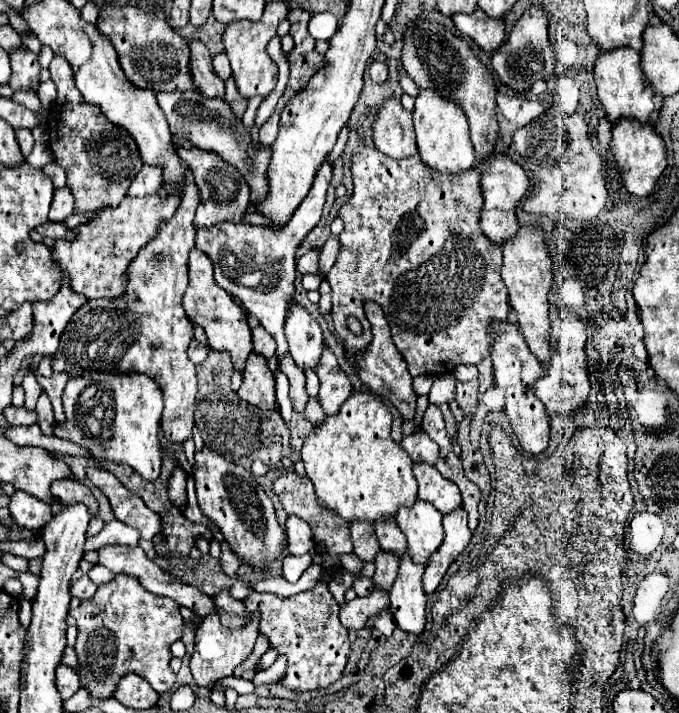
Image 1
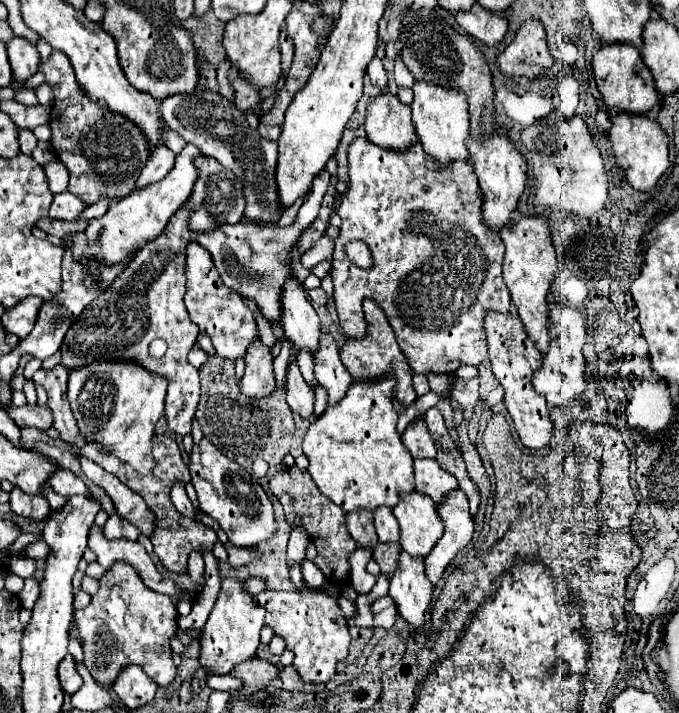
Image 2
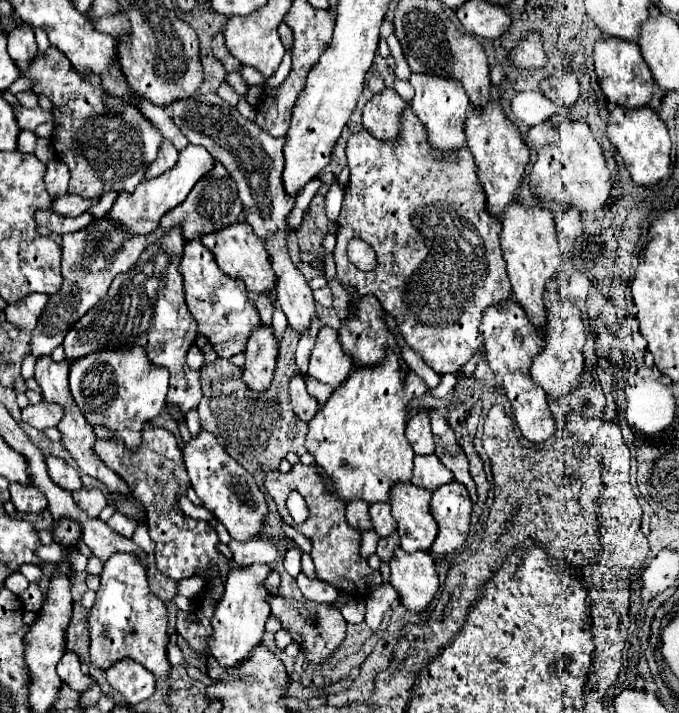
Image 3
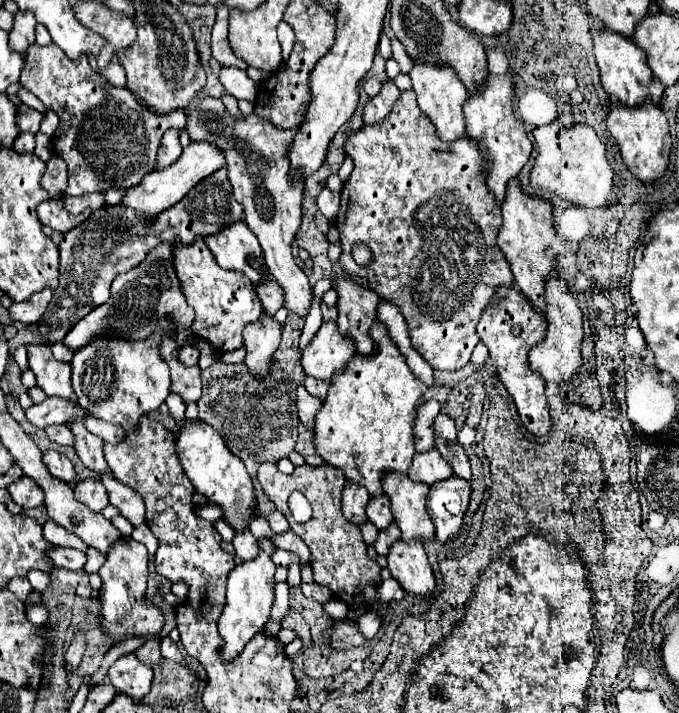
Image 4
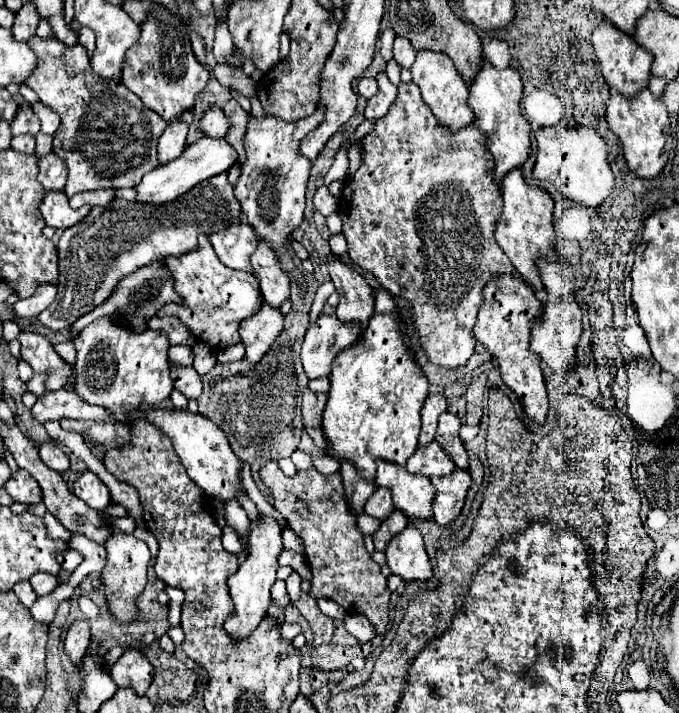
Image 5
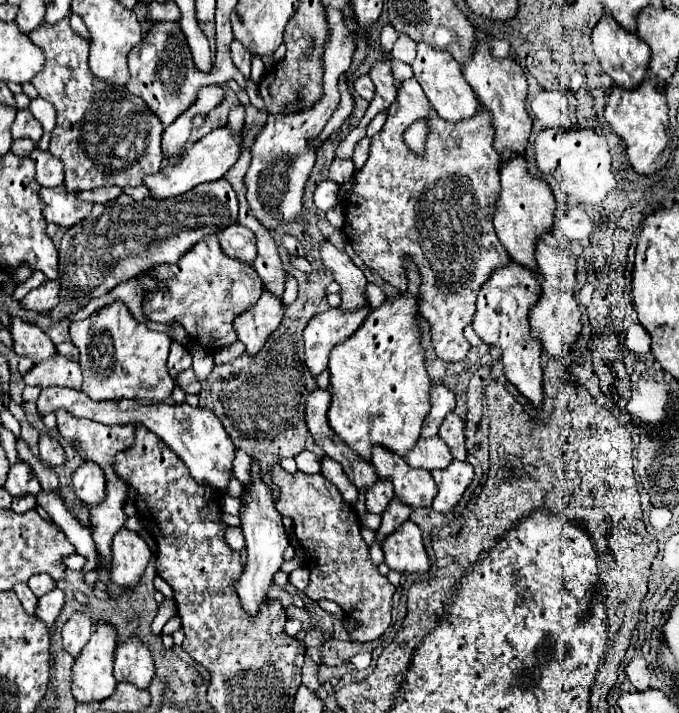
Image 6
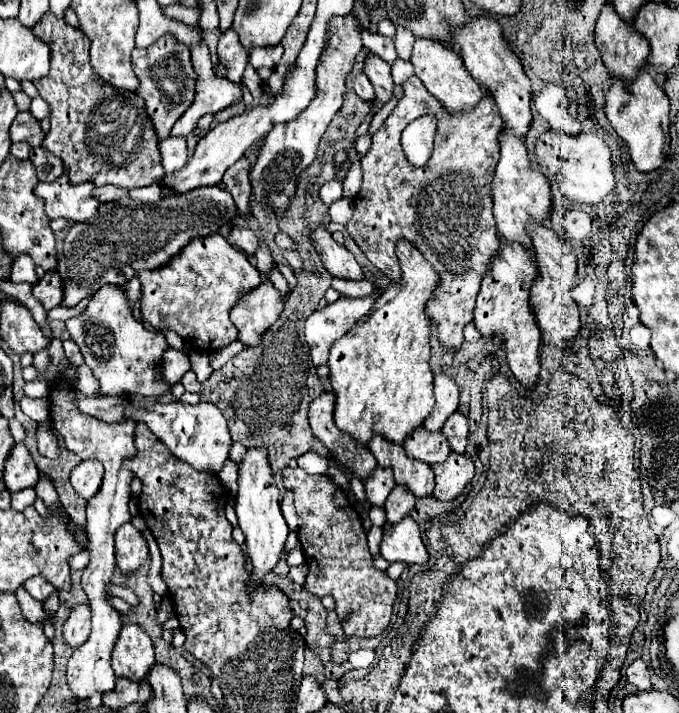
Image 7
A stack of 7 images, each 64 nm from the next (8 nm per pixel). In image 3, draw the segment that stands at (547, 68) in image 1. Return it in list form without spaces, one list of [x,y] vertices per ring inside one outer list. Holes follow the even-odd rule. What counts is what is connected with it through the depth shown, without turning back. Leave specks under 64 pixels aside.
[[[528,32],[518,46],[510,52],[508,60],[516,68],[542,68],[546,64],[546,52],[542,48],[542,38],[536,32]]]

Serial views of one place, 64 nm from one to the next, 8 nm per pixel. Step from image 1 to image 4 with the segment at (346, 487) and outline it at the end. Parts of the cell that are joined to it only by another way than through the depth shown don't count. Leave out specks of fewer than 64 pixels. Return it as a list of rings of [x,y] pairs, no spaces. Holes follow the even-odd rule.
[[[376,322],[370,330],[378,352],[374,356],[354,354],[346,370],[336,374],[328,398],[314,420],[316,454],[338,468],[346,482],[364,486],[372,498],[384,494],[382,474],[408,474],[414,456],[412,422],[428,386],[408,368],[386,326]]]

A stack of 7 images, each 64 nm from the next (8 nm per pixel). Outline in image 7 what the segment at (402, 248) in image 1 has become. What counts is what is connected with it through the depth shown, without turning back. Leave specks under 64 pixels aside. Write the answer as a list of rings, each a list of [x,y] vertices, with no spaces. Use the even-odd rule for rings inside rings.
[[[418,76],[408,78],[402,84],[402,98],[398,100],[396,108],[384,122],[384,126],[372,136],[372,148],[370,152],[360,160],[364,178],[362,178],[362,188],[354,196],[354,214],[350,222],[346,224],[348,234],[354,238],[354,242],[360,246],[360,250],[366,254],[366,258],[392,282],[398,282],[402,278],[402,270],[398,266],[398,256],[396,256],[396,244],[398,240],[408,240],[414,244],[422,256],[432,264],[436,270],[440,284],[434,288],[434,294],[430,296],[426,304],[426,314],[432,318],[436,324],[438,332],[438,342],[446,352],[458,352],[464,344],[462,328],[472,322],[474,316],[474,300],[480,290],[480,282],[484,274],[488,272],[492,260],[500,254],[500,238],[496,232],[496,222],[492,216],[492,180],[494,180],[494,170],[500,158],[498,152],[498,134],[502,132],[502,122],[496,112],[494,100],[484,94],[484,98],[476,104],[472,112],[464,114],[446,114],[436,102],[430,92],[426,92],[424,84],[420,82]],[[432,114],[438,120],[436,136],[434,136],[434,152],[430,160],[416,168],[406,160],[406,154],[400,146],[400,134],[408,126],[408,122]]]

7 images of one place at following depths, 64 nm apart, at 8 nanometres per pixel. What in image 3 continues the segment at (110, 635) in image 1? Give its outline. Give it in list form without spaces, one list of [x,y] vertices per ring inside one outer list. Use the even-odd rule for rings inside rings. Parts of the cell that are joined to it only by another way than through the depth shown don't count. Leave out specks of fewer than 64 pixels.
[[[114,554],[100,574],[96,602],[88,612],[90,664],[106,672],[112,664],[132,658],[158,678],[168,678],[172,664],[166,658],[168,606],[150,592],[144,566],[132,554]]]

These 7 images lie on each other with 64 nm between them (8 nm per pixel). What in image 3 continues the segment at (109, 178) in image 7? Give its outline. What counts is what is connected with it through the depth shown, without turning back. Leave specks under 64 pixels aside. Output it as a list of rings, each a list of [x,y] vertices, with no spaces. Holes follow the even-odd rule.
[[[50,46],[44,54],[38,54],[34,62],[30,64],[26,76],[34,78],[34,92],[46,94],[52,100],[52,114],[54,114],[54,134],[52,134],[52,146],[60,160],[70,168],[70,194],[78,194],[82,198],[100,198],[104,192],[132,192],[144,178],[144,172],[152,160],[156,160],[158,146],[162,142],[162,136],[158,128],[144,118],[140,112],[136,112],[132,106],[120,104],[120,100],[108,96],[100,88],[100,80],[96,76],[84,78],[82,74],[76,74],[72,64],[68,64],[68,58],[54,46]]]

